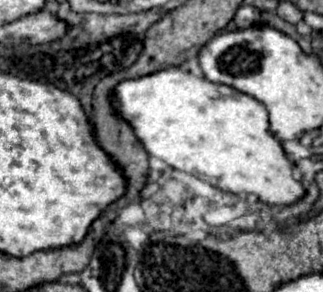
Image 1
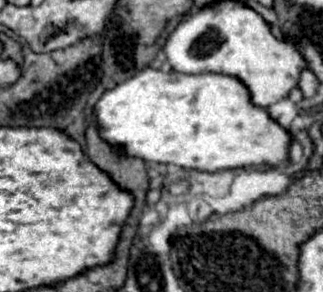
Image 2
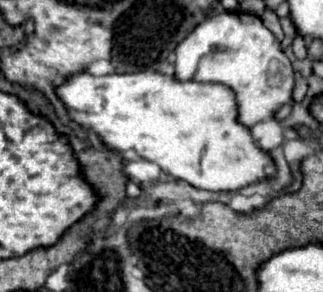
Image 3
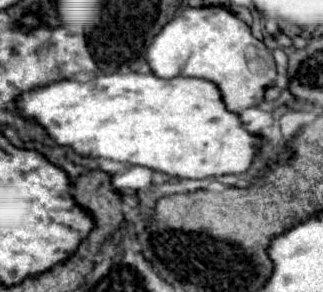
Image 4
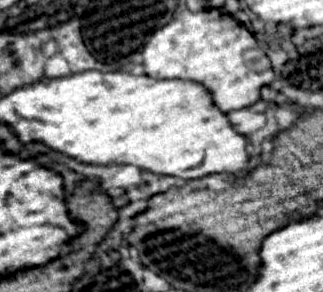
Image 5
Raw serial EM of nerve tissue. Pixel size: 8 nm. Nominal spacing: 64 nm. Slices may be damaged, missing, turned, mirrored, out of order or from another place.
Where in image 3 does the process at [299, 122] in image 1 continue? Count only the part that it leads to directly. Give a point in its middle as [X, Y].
[235, 48]

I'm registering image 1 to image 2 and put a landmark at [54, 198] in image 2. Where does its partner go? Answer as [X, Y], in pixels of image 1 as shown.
[40, 160]

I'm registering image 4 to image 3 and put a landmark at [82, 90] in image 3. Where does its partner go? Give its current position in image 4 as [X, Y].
[72, 103]

